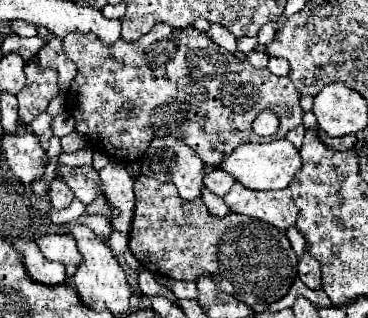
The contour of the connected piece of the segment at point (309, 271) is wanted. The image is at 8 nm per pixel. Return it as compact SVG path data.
M304 253L302 259L300 259L298 275L300 275L300 279L302 279L302 283L304 283L306 287L310 287L312 291L322 291L320 265L318 265L318 261L314 261L314 257L310 257L308 253Z

